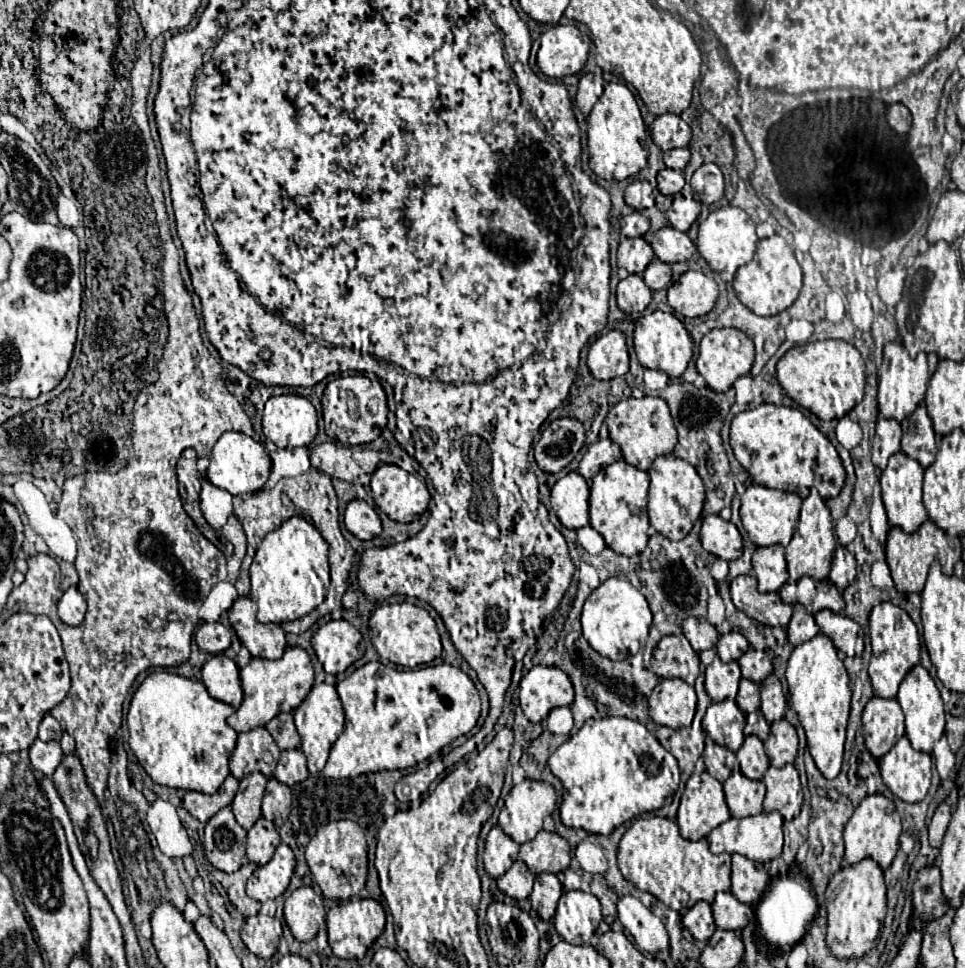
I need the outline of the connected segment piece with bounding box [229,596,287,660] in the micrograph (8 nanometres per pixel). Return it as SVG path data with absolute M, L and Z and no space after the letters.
M241 596L229 608L229 624L251 656L279 660L287 648L283 628L279 624L261 624L255 614L257 604L251 598Z

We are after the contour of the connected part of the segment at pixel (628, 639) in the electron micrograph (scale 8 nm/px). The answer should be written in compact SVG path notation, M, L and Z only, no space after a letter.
M609 578L585 600L581 612L583 638L595 652L609 660L625 660L635 654L645 642L651 626L651 610L645 596L623 578Z

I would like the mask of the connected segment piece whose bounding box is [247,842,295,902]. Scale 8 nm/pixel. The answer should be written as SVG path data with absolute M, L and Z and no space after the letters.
M281 842L273 858L265 866L255 870L253 876L249 878L247 894L259 902L277 898L287 890L293 872L295 872L295 854L285 842Z

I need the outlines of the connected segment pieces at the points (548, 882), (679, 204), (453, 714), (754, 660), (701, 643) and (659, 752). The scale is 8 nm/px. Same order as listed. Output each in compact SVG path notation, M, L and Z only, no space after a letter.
M539 874L535 878L535 886L529 896L531 908L539 914L541 920L551 920L555 916L555 908L561 894L563 886L555 874Z
M685 184L685 188L673 196L673 204L667 212L669 222L673 228L687 232L689 226L697 220L697 216L701 214L701 202L697 202L693 198L693 190L689 184Z
M367 662L337 684L345 710L345 730L335 740L327 764L321 770L325 778L353 778L379 770L407 770L439 752L457 736L469 734L481 714L481 700L471 678L451 664L424 666L419 670L397 670L381 662Z
M749 648L741 658L739 658L739 666L741 666L741 674L743 678L755 682L755 684L761 684L771 672L773 672L773 666L771 666L771 658L765 654L765 652L759 652L755 648Z
M687 618L681 628L695 652L711 650L711 648L715 648L715 644L719 640L719 632L705 618Z
M601 718L587 720L583 728L561 744L551 758L547 760L551 772L563 784L563 802L561 802L561 822L573 830L587 830L591 834L611 834L617 826L633 820L635 816L651 810L659 810L669 804L677 786L679 786L679 766L671 752L667 752L659 740L649 734L649 730L629 718Z

